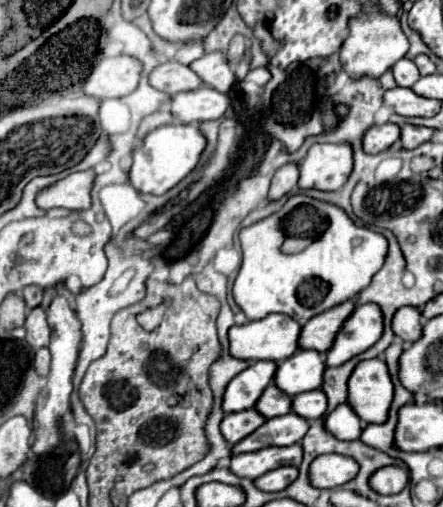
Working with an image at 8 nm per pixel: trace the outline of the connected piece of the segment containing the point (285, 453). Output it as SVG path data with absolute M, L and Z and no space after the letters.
M288 445L288 447L266 447L252 453L240 453L232 457L230 471L238 477L256 479L266 471L278 469L282 465L300 465L302 461L302 445Z

